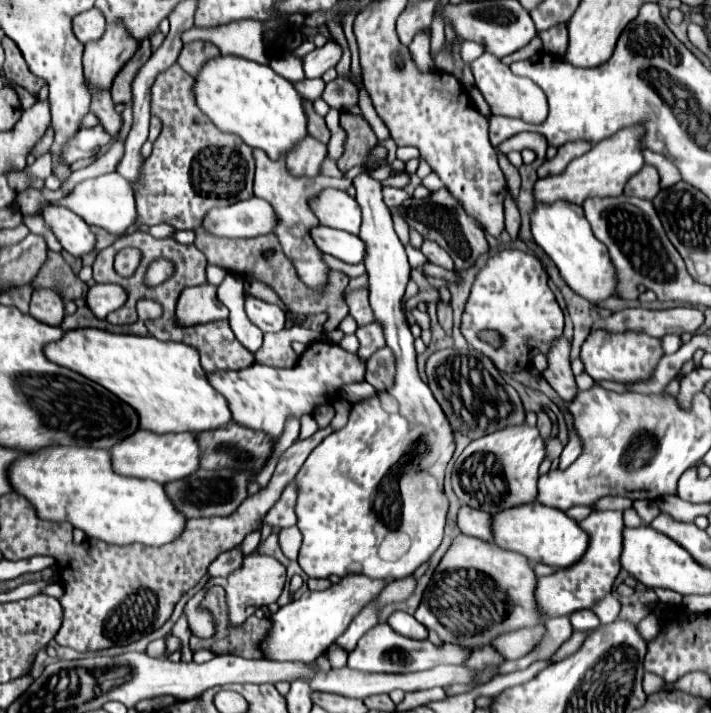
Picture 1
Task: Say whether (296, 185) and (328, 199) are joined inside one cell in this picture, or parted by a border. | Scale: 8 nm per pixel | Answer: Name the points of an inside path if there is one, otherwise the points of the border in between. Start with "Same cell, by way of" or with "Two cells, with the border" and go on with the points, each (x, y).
Two cells, with the border (320, 225), (308, 201), (319, 195), (319, 192), (330, 187), (346, 191)

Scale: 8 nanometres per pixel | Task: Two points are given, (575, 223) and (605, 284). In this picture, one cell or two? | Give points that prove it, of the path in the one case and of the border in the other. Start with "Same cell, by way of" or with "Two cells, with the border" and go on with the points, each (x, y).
Same cell, by way of (591, 254)

